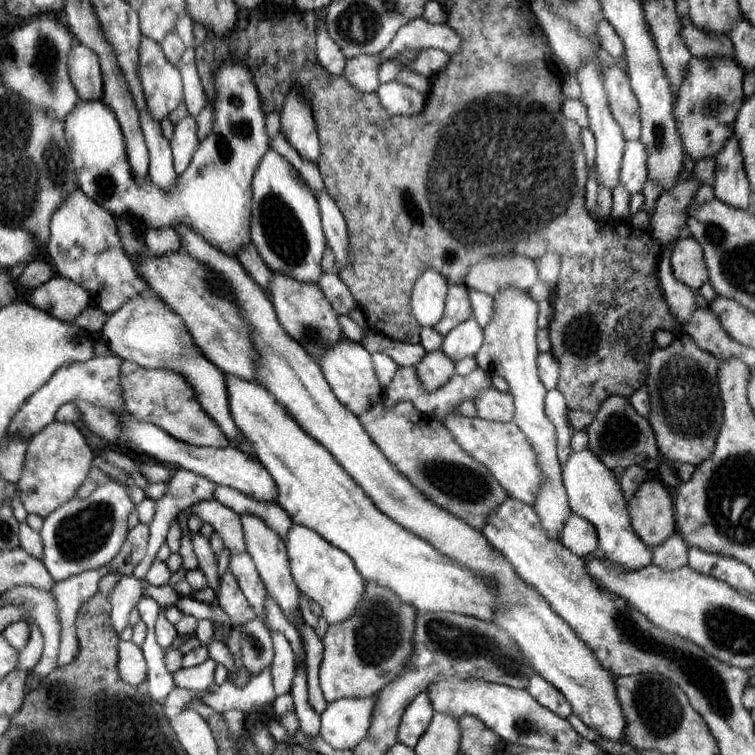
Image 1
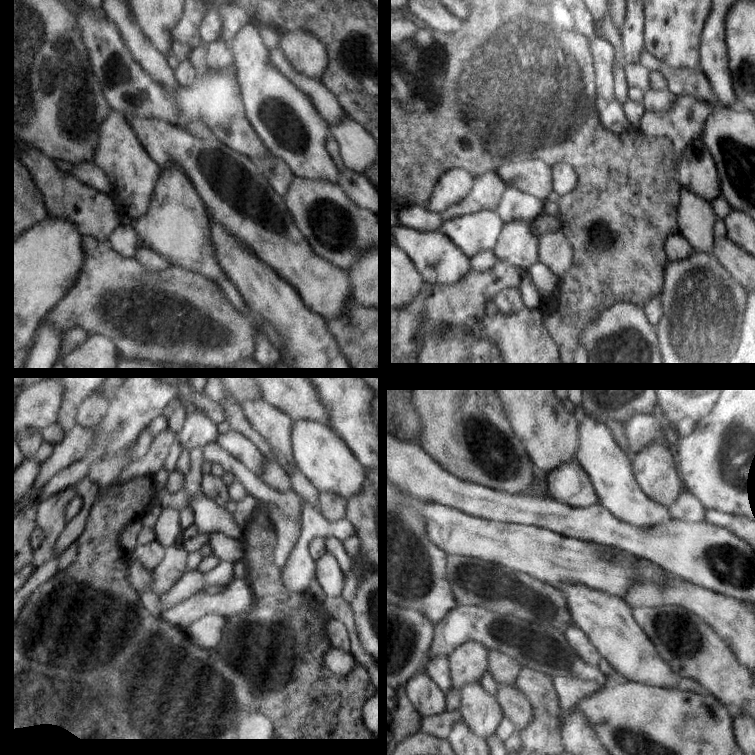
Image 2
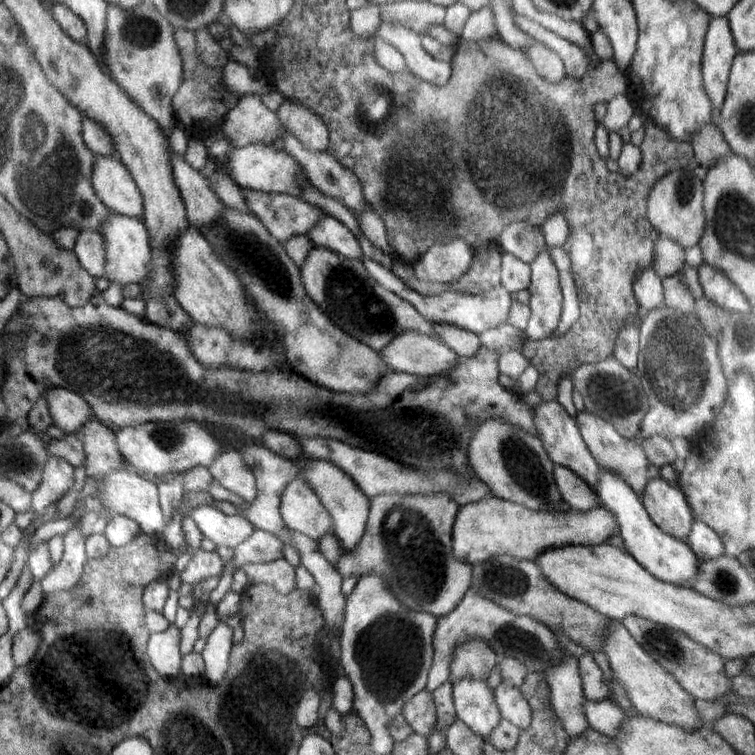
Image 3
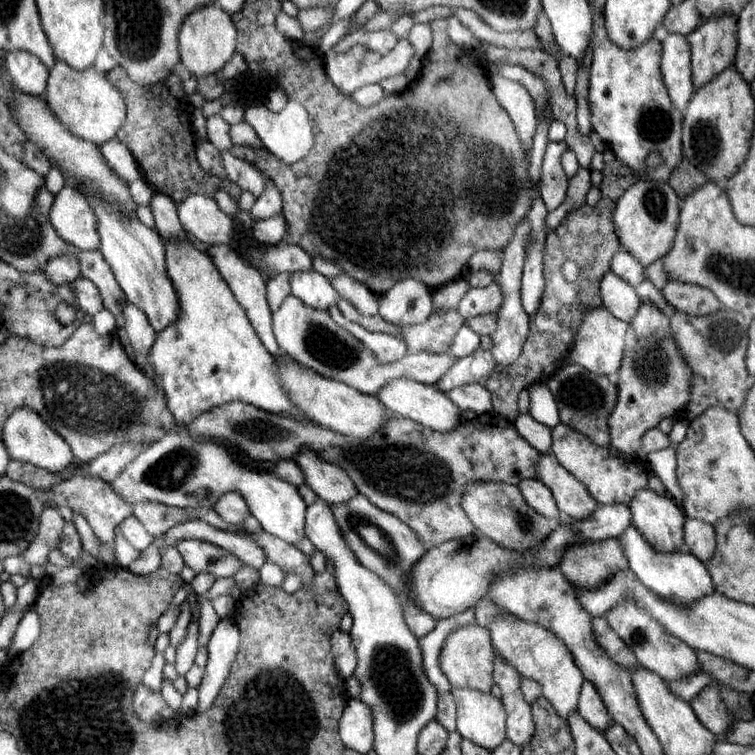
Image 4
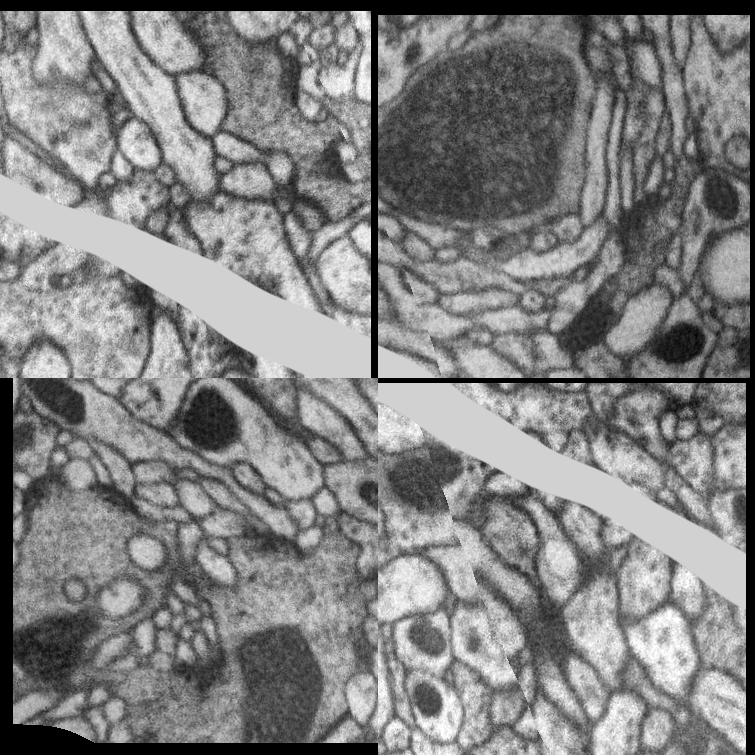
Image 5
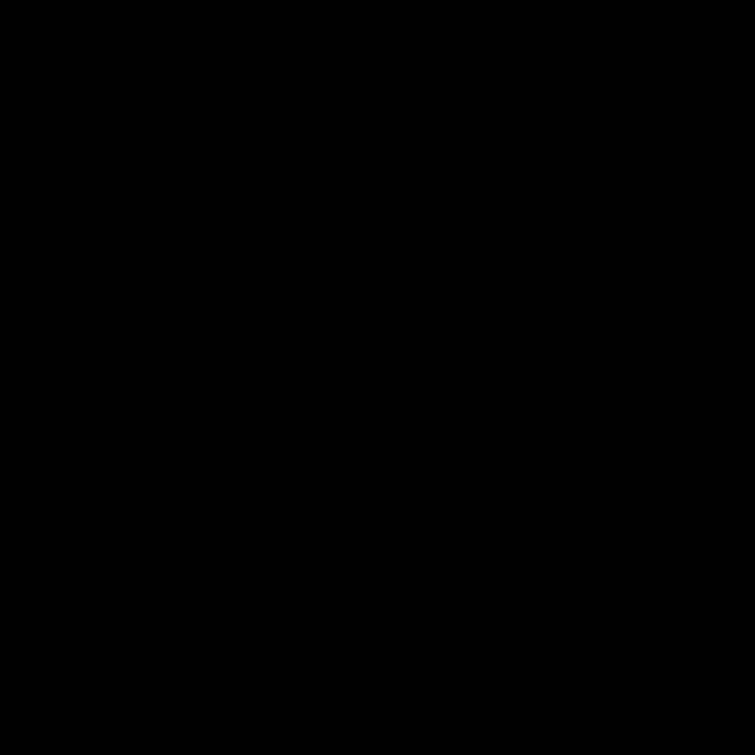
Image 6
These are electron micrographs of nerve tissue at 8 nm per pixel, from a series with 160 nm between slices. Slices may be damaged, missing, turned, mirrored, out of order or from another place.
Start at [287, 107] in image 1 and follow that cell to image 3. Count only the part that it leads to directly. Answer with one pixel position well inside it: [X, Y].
[298, 120]

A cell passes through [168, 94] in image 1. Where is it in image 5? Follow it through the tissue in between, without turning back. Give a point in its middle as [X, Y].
[166, 39]

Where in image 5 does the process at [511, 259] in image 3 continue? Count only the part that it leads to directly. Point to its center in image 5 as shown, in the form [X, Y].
[530, 266]

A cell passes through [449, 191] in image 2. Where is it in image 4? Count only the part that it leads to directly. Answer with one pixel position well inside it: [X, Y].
[409, 303]

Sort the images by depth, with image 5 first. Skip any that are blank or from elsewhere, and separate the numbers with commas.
5, 4, 3, 2, 1

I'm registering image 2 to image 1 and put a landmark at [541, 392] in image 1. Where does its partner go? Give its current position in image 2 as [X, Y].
[553, 283]

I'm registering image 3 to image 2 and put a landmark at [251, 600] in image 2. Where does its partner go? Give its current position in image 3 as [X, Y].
[244, 667]

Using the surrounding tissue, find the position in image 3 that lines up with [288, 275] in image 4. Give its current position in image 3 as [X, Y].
[336, 240]

